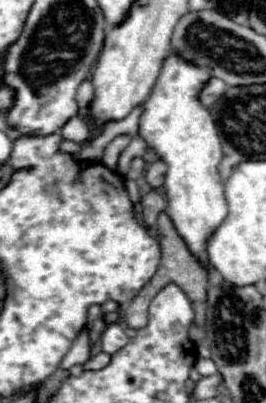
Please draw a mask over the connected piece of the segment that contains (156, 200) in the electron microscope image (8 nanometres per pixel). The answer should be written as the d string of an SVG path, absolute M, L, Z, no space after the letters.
M156 190L148 192L142 198L142 216L144 216L144 222L146 222L148 228L156 226L156 218L164 210L166 210L166 198L162 194L158 194Z

